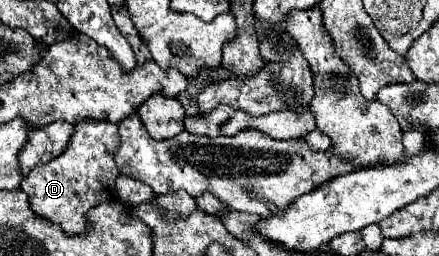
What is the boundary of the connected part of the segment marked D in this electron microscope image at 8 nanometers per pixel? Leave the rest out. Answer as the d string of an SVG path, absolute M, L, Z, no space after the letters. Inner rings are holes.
M80 120L74 124L74 134L68 148L52 162L38 164L20 184L30 198L32 210L42 218L60 224L66 234L84 232L88 226L86 212L90 208L100 202L118 200L116 178L120 172L114 162L114 150L118 142L118 126L108 120Z

